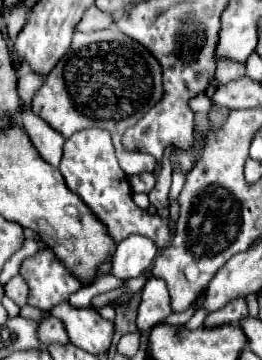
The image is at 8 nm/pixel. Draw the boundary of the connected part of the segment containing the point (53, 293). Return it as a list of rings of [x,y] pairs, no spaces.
[[[49,248],[39,252],[35,258],[27,258],[21,266],[21,276],[29,284],[27,304],[41,312],[69,300],[69,296],[83,286],[61,262],[57,262]]]

